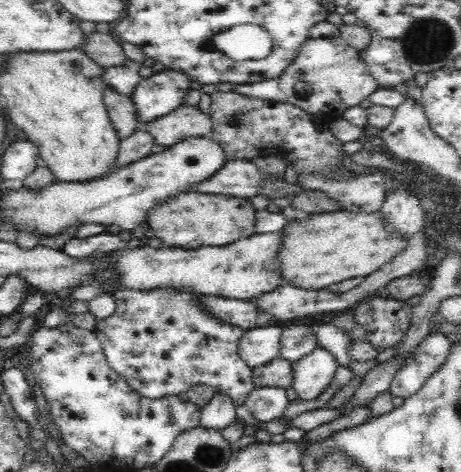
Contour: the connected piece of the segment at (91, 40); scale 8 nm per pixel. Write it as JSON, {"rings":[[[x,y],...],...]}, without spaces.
{"rings":[[[95,31],[91,33],[85,37],[80,49],[96,64],[105,68],[122,64],[128,59],[118,38],[110,32],[100,33]]]}

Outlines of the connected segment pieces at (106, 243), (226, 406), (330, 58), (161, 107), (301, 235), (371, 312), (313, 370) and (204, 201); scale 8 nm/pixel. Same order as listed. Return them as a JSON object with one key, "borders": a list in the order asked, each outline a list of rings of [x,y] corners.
{"borders":[[[[103,232],[84,239],[72,237],[62,251],[70,258],[82,259],[124,249],[130,244],[112,233]]],[[[222,393],[215,396],[207,405],[201,408],[200,427],[220,431],[232,424],[237,418],[235,415],[234,402]]],[[[324,20],[312,26],[298,56],[279,77],[234,86],[234,91],[250,98],[293,104],[313,118],[318,117],[324,125],[329,125],[343,117],[347,108],[359,105],[378,87],[361,60],[361,51],[351,47],[341,37],[336,25]]],[[[164,70],[141,79],[130,96],[141,123],[139,128],[176,110],[191,89],[190,84],[183,70]]],[[[342,210],[311,214],[305,219],[290,221],[283,228],[283,241],[276,256],[276,261],[280,263],[283,284],[292,284],[304,290],[320,290],[342,280],[368,276],[386,264],[390,264],[392,258],[400,256],[400,252],[406,250],[409,237],[397,236],[395,232],[384,228],[384,223],[379,212],[362,213]]],[[[376,295],[361,301],[353,315],[355,322],[364,328],[365,339],[381,353],[401,342],[410,327],[413,307],[405,301]]],[[[320,346],[291,365],[291,387],[297,392],[298,400],[314,400],[322,396],[322,391],[330,384],[338,368],[337,360]]],[[[195,191],[178,194],[147,212],[149,235],[162,240],[166,247],[197,249],[224,246],[255,233],[256,209],[250,200],[223,195],[206,195]]]]}

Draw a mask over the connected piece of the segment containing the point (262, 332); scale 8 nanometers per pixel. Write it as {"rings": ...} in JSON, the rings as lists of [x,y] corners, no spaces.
{"rings":[[[275,325],[245,329],[236,347],[238,356],[250,368],[268,364],[279,356],[282,331],[283,327]]]}

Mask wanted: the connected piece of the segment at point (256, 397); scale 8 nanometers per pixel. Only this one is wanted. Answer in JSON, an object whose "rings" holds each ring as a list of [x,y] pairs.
{"rings":[[[262,386],[248,393],[245,401],[250,414],[262,422],[270,422],[283,416],[284,409],[290,404],[285,388]]]}

